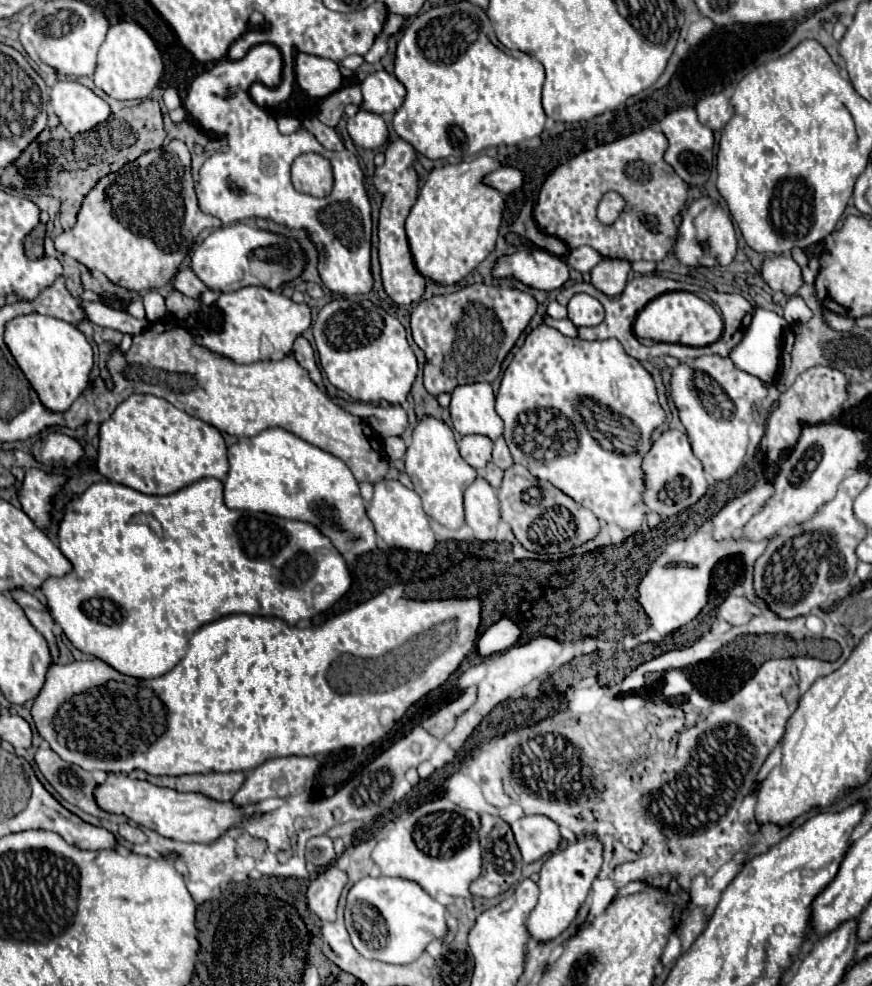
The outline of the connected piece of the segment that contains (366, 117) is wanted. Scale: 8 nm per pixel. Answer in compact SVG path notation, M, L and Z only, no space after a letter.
M359 111L355 117L347 119L347 131L355 145L363 149L375 149L387 143L389 131L385 121L369 111Z

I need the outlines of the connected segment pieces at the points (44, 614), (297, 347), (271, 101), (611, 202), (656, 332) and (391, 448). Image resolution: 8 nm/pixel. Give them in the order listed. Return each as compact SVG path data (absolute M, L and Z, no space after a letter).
M15 589L15 591L11 591L11 595L13 595L13 599L23 607L23 611L25 611L25 615L29 617L31 625L47 639L49 649L51 649L51 661L57 663L57 659L59 659L59 647L57 647L55 635L53 635L55 621L53 621L53 617L51 617L47 605L45 605L43 601L39 603L39 599L37 599L33 593L23 591L23 589Z
M299 335L299 337L295 339L295 343L293 343L293 357L297 359L297 363L299 363L303 369L307 369L307 373L309 373L309 377L315 381L315 385L317 385L321 391L327 393L327 389L325 389L325 385L323 385L323 379L321 379L321 373L319 373L319 369L317 369L315 357L313 357L313 349L311 349L309 341L307 341L305 337L301 337L301 335Z
M281 83L281 85L275 87L275 89L261 85L261 89L249 91L249 95L251 95L251 99L253 99L259 107L271 108L277 107L277 105L283 103L285 99L289 99L291 91L293 91L293 83Z
M607 193L599 203L599 219L603 223L613 223L619 217L619 213L623 211L623 207L625 207L625 203L619 195Z
M671 291L655 297L647 307L641 311L641 317L637 317L633 325L633 333L641 339L649 341L663 341L663 343L681 343L689 347L705 347L719 339L723 331L723 319L715 311L715 307L703 299L699 299L695 293L687 291Z
M389 437L385 441L385 453L387 453L387 459L395 459L395 457L401 457L403 459L403 453L405 453L405 443L399 439L399 437Z

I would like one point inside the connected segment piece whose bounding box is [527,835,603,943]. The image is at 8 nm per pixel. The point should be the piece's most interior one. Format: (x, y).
(566, 876)

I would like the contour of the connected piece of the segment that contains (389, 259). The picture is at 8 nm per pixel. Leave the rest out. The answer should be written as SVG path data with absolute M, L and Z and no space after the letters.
M393 139L385 149L385 163L375 167L373 185L377 193L383 195L383 205L379 213L379 263L381 263L381 277L387 295L399 305L413 305L423 297L425 291L425 277L415 269L407 235L405 235L405 217L413 207L419 187L417 187L417 173L413 163L417 159L417 151L403 139Z

